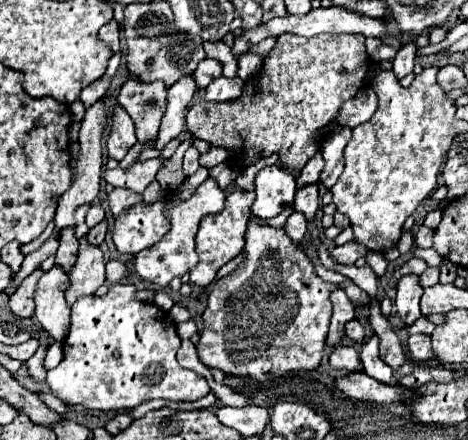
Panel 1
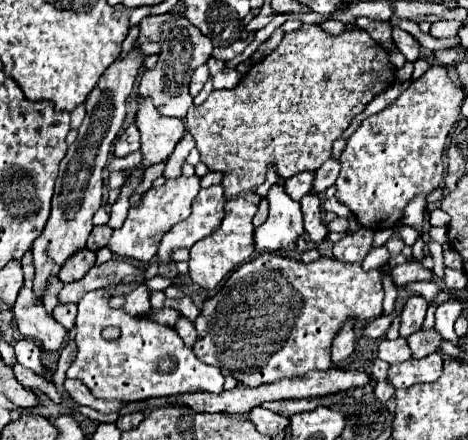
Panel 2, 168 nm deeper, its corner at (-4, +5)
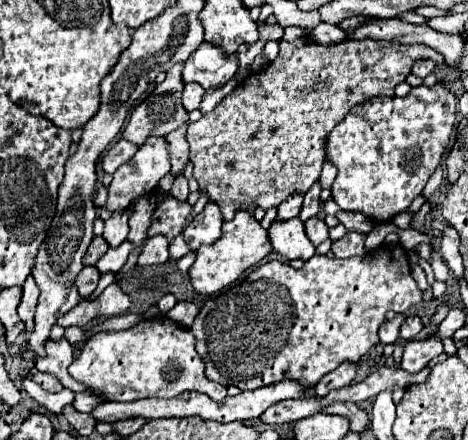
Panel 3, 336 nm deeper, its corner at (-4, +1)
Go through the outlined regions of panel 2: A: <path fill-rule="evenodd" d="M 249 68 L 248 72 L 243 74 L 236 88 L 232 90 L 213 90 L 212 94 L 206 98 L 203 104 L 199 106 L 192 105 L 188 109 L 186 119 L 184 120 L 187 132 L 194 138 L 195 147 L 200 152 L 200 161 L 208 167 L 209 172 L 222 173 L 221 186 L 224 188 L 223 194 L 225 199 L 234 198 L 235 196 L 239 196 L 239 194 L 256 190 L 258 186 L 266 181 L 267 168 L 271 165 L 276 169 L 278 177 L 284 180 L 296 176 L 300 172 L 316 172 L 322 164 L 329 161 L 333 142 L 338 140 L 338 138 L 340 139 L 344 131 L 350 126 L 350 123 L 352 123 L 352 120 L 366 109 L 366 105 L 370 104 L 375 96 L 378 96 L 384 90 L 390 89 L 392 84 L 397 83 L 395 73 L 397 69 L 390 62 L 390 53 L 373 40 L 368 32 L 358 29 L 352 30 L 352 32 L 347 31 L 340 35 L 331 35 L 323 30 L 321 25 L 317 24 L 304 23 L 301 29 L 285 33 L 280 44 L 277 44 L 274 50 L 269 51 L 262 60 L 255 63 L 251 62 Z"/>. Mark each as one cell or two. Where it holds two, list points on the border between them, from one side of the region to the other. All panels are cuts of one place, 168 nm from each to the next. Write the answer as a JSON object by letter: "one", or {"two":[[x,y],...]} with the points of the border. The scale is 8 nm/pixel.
{"A":"one"}

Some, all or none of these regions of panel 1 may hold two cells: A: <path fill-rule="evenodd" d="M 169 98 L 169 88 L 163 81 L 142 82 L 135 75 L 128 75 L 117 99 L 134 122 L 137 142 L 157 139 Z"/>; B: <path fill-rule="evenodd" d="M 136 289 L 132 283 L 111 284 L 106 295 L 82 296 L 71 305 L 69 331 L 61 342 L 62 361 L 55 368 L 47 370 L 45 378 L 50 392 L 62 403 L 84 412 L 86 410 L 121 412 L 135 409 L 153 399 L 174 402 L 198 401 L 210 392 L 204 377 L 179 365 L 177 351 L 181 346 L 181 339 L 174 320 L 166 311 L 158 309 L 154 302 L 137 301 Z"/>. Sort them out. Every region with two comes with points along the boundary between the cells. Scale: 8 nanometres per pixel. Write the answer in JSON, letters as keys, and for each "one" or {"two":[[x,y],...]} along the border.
{"A":"one","B":"one"}

